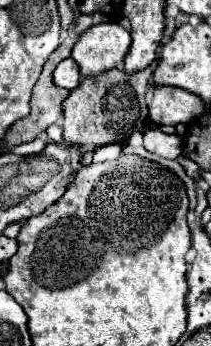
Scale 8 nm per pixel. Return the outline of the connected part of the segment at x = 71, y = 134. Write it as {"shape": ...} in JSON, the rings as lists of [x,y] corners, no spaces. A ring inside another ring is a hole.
{"shape":[[[154,65],[138,73],[126,73],[124,69],[110,69],[104,75],[86,77],[64,101],[64,125],[62,125],[64,141],[68,141],[70,145],[96,149],[112,143],[124,143],[134,131],[144,133],[148,125],[146,93],[150,89],[152,71]],[[106,95],[108,95],[108,123],[104,113]]]}

